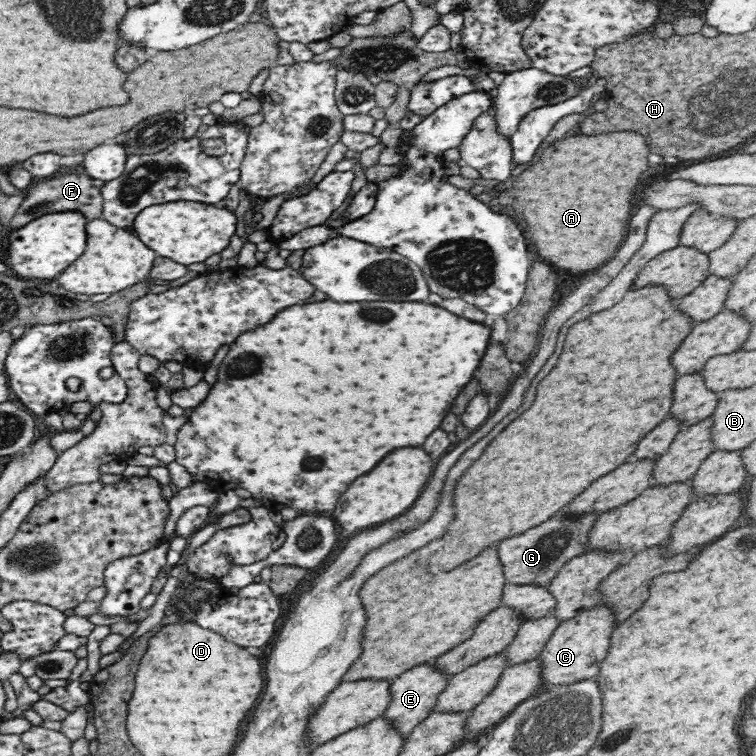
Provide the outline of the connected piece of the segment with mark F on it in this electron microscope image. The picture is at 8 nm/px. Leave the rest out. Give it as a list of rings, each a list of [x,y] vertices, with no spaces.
[[[64,168],[58,170],[52,177],[37,178],[30,187],[22,192],[23,202],[14,212],[14,218],[10,222],[11,229],[20,228],[28,224],[30,220],[36,220],[40,216],[55,212],[80,212],[88,221],[101,218],[103,196],[101,189],[94,186],[94,181],[82,168],[76,171]]]

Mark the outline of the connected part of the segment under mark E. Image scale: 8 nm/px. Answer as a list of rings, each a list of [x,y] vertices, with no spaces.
[[[430,663],[403,672],[390,681],[390,700],[382,716],[393,724],[401,736],[410,735],[410,732],[430,714],[430,710],[438,700],[438,694],[444,690],[449,677],[442,675]]]

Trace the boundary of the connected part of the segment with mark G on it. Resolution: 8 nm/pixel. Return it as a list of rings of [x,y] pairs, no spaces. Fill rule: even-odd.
[[[592,514],[558,519],[551,517],[534,528],[522,534],[498,542],[493,548],[498,551],[498,561],[504,573],[505,584],[536,585],[539,588],[548,587],[558,571],[574,557],[584,553],[584,544],[588,540],[588,532],[594,526],[597,516]]]

